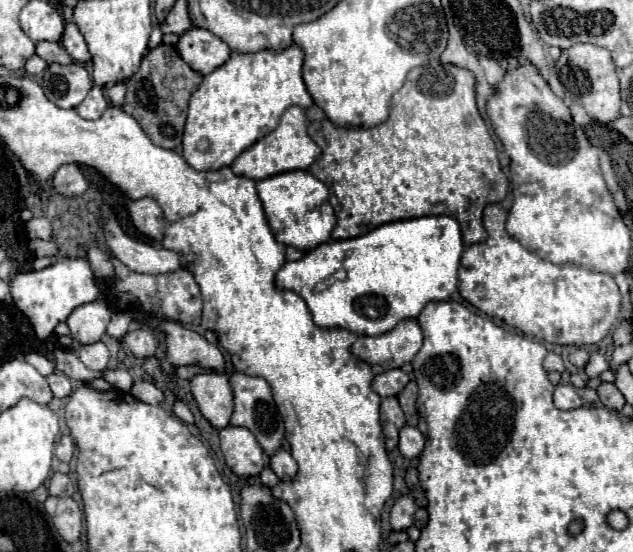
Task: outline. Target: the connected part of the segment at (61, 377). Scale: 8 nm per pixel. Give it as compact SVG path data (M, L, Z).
M62 372L50 374L50 376L48 376L48 384L50 384L52 392L54 392L54 398L66 398L66 396L72 394L72 382L70 382L70 378L68 378L66 374L62 374Z

